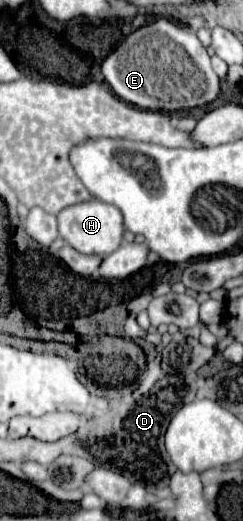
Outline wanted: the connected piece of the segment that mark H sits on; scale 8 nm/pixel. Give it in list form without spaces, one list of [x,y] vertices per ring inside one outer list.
[[[91,199],[79,205],[71,205],[67,209],[63,209],[57,215],[57,223],[59,223],[59,235],[79,253],[85,255],[99,255],[105,257],[109,253],[113,253],[115,249],[119,249],[121,241],[123,241],[123,233],[125,233],[125,225],[123,225],[123,215],[119,213],[117,207]]]

